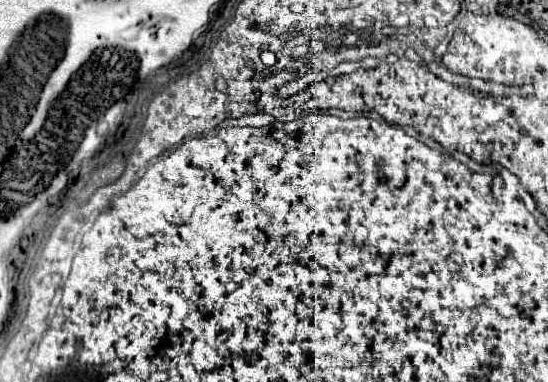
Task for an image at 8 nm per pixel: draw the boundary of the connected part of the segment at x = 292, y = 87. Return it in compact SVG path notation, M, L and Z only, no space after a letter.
M303 77L297 78L297 80L283 83L277 90L277 96L286 99L293 95L298 95L298 93L306 90L307 87L305 88L305 80L302 80L302 78Z

